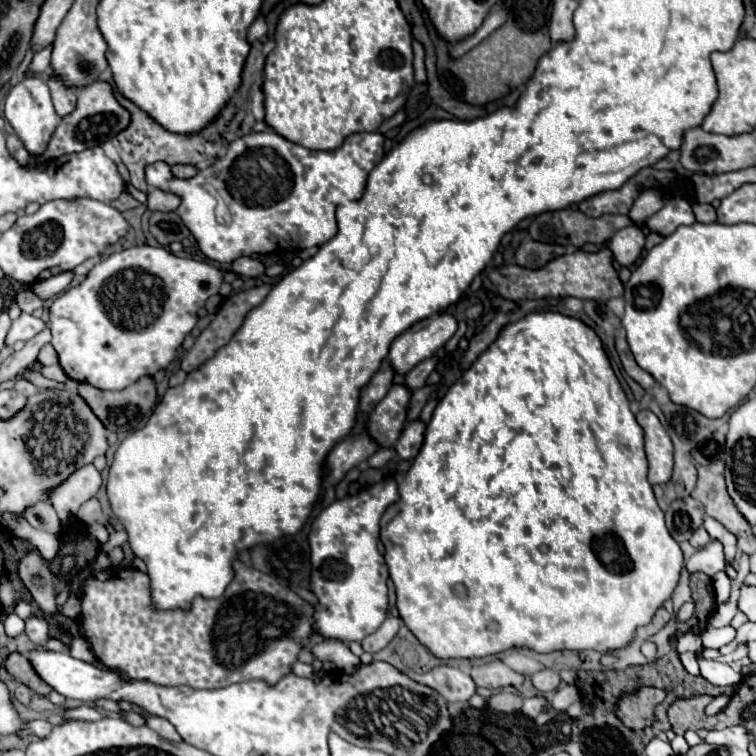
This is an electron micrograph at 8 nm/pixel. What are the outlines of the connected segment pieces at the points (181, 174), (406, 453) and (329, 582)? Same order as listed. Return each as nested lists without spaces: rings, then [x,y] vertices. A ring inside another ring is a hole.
[[[177,164],[177,166],[171,168],[171,172],[173,172],[175,178],[181,178],[181,180],[189,180],[191,176],[197,174],[195,166],[189,166],[189,164]]]
[[[417,418],[417,420],[411,420],[403,432],[401,432],[401,438],[397,440],[395,444],[395,450],[397,454],[403,458],[403,460],[411,460],[417,456],[419,448],[423,446],[423,432],[425,432],[425,424]]]
[[[385,478],[355,496],[329,504],[311,524],[311,590],[319,598],[315,630],[343,642],[363,640],[387,618],[387,564],[377,550],[379,520],[385,508],[399,500],[397,482]]]

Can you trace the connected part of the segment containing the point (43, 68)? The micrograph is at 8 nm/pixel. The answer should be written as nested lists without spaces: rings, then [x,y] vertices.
[[[51,44],[47,48],[43,48],[43,52],[37,52],[33,62],[31,62],[31,72],[33,74],[45,74],[49,70],[51,64]]]

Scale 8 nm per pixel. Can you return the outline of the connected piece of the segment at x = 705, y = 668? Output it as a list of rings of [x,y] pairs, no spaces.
[[[699,660],[699,670],[701,670],[701,676],[715,686],[729,686],[739,682],[741,678],[733,668],[715,660]]]

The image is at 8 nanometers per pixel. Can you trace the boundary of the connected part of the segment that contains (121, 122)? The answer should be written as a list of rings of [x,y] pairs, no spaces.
[[[95,82],[95,84],[89,84],[87,88],[79,90],[75,110],[59,120],[57,130],[53,132],[47,148],[39,156],[31,156],[31,152],[27,152],[27,148],[23,148],[23,144],[19,144],[19,138],[15,134],[7,136],[7,148],[13,154],[13,158],[17,158],[23,166],[27,166],[33,162],[47,162],[47,160],[61,158],[65,154],[73,154],[73,152],[81,152],[91,146],[99,146],[105,140],[113,138],[123,128],[127,128],[127,124],[129,124],[129,112],[117,104],[111,86],[107,82]]]

